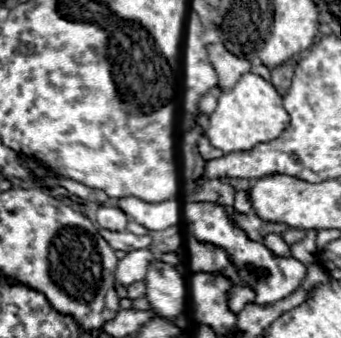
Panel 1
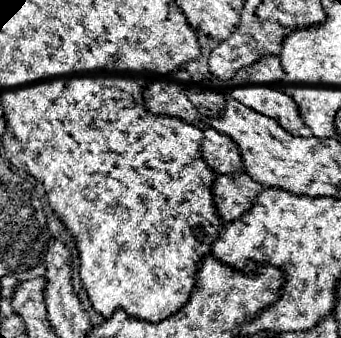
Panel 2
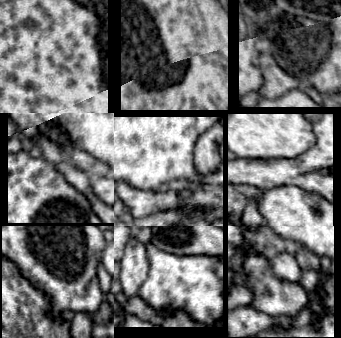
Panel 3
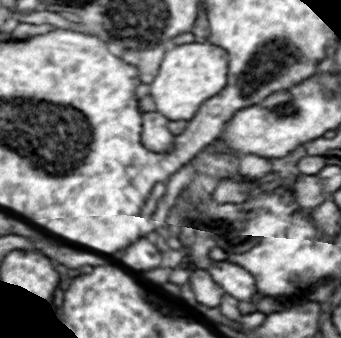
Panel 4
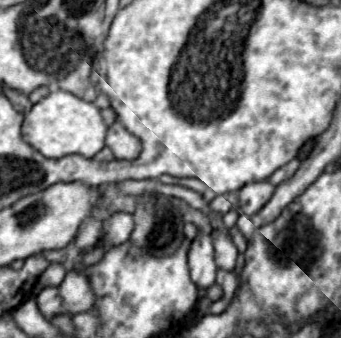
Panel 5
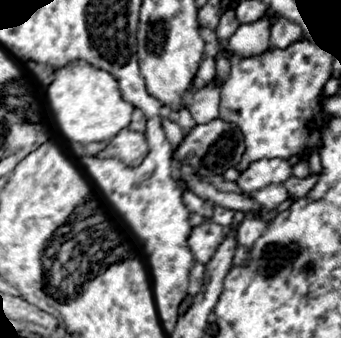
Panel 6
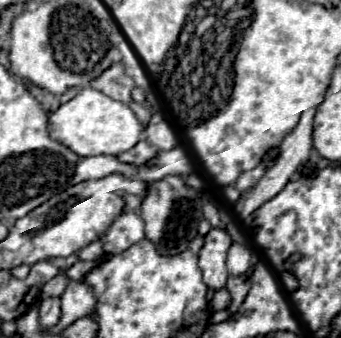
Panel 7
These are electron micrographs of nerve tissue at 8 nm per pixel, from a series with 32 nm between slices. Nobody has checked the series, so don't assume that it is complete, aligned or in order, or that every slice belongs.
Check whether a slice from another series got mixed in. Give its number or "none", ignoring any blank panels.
2

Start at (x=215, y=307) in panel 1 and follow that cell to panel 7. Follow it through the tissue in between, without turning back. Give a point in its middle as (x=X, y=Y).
(x=144, y=302)

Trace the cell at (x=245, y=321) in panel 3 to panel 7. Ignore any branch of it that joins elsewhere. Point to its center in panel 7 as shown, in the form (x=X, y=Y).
(x=81, y=333)

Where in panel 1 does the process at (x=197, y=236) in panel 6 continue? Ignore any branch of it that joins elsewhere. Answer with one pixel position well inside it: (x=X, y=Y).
(x=109, y=218)

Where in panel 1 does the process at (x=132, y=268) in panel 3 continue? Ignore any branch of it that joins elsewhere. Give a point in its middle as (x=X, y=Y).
(x=168, y=294)

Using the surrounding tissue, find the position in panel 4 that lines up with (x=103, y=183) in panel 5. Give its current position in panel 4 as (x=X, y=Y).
(x=204, y=147)

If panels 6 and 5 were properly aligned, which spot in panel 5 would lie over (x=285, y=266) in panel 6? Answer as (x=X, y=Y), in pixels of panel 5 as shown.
(x=310, y=255)

